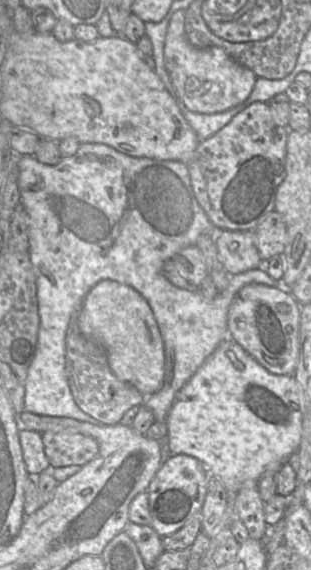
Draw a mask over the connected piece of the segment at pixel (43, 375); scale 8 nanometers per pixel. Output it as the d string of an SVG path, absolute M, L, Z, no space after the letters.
M81 143L77 152L68 158L63 158L56 165L47 165L39 162L34 156L24 155L21 156L18 163L18 187L20 193L20 204L25 209L28 216L28 239L29 239L29 255L36 275L36 286L37 286L37 300L38 300L38 311L40 318L40 326L38 332L38 342L35 357L28 369L28 376L25 384L25 400L24 410L41 416L50 417L64 417L71 418L78 421L84 421L93 425L102 424L90 415L84 413L74 401L72 396L66 371L65 371L65 352L66 352L66 332L69 327L69 323L73 315L77 315L83 301L88 292L99 282L103 280L114 280L119 283L128 285L139 292L144 299L148 302L152 309L153 315L157 322L161 337L164 343L165 351L165 364L164 364L164 381L162 388L151 394L143 395L143 404L149 408L154 414L155 421L160 424L161 438L167 437L167 417L169 411L176 399L178 392L188 382L188 380L196 373L196 371L203 365L205 360L215 351L219 344L228 337L228 325L227 315L228 309L233 302L236 294L239 290L251 283L265 284L267 286L278 288L279 280L272 279L264 269L256 268L248 270L243 273L231 275L227 288L221 292L218 292L217 296L212 300L205 299L197 291L189 291L178 288L171 284L163 275L163 265L166 260L171 259L182 249L193 246L196 244L198 238L202 235L211 234L216 235L218 230L208 219L207 215L198 204L195 195L192 190L189 171L187 165L180 161L172 160L159 160L147 157L132 157L121 153L114 148L100 143Z

